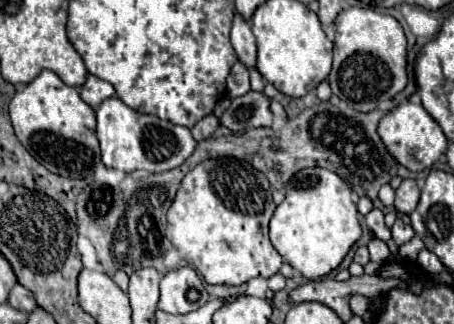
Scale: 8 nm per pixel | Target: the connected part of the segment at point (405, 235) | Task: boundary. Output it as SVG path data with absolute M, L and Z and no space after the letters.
M397 219L395 225L393 225L393 229L391 229L391 235L397 241L397 245L403 245L405 241L409 241L415 235L415 231L409 225L405 225L401 219Z

